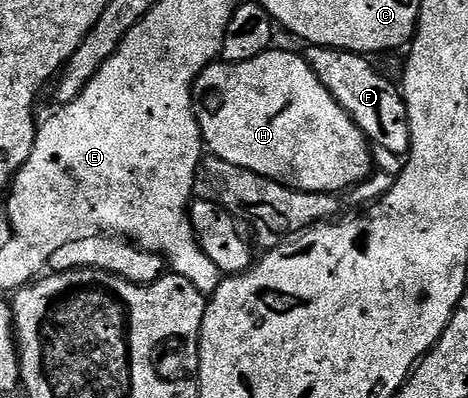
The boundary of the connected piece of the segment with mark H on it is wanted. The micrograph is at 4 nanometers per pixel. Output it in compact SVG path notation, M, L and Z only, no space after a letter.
M272 48L253 60L245 60L244 62L216 60L212 62L210 66L203 69L201 76L195 82L195 115L203 133L206 149L214 157L225 160L229 164L237 164L237 168L245 168L249 172L257 172L261 176L272 178L274 182L282 182L284 186L290 186L292 190L308 190L309 192L334 195L339 192L335 190L341 189L340 191L342 191L344 188L350 187L352 184L366 178L373 170L373 166L371 166L371 153L373 153L373 150L367 141L367 137L363 135L361 128L357 128L357 124L347 115L345 108L341 108L341 104L337 104L337 100L331 95L329 88L325 88L325 84L321 84L321 80L313 72L313 68L302 53L294 54L291 50Z

